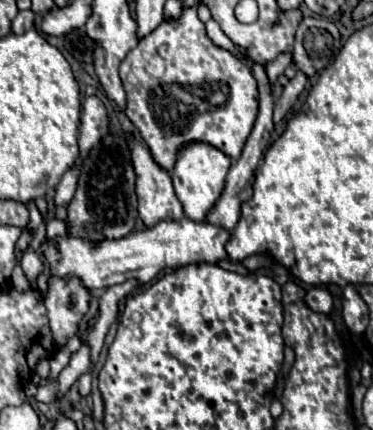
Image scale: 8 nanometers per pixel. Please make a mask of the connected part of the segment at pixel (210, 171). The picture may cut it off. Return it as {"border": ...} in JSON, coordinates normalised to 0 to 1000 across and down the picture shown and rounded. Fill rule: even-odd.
{"border":[[[517,333],[480,351],[469,393],[458,398],[458,416],[464,416],[469,449],[491,477],[496,505],[528,519],[550,514],[560,486],[571,486],[571,467],[582,467],[582,458],[592,458],[592,440],[603,440],[603,412],[609,412],[614,384],[619,384],[619,370],[603,356],[550,333]]]}

